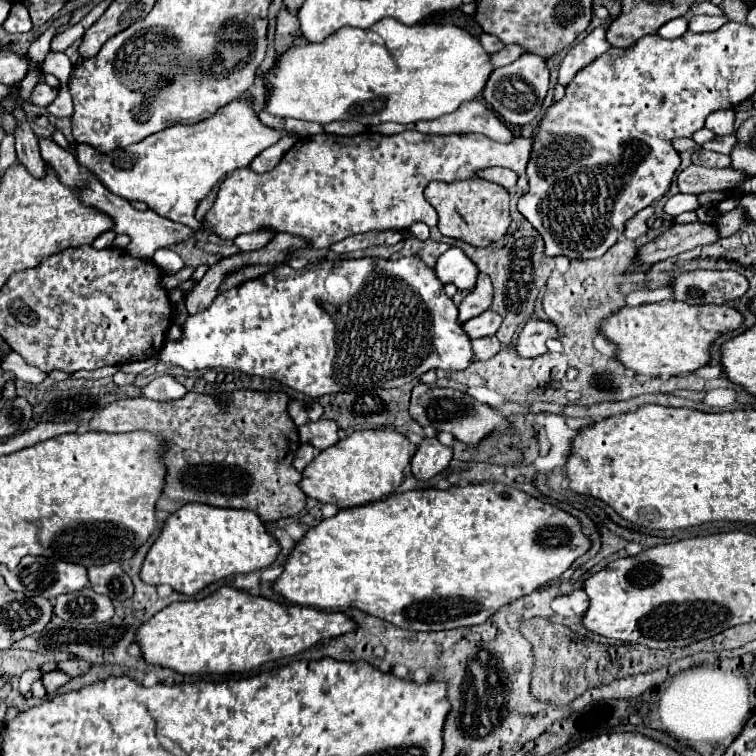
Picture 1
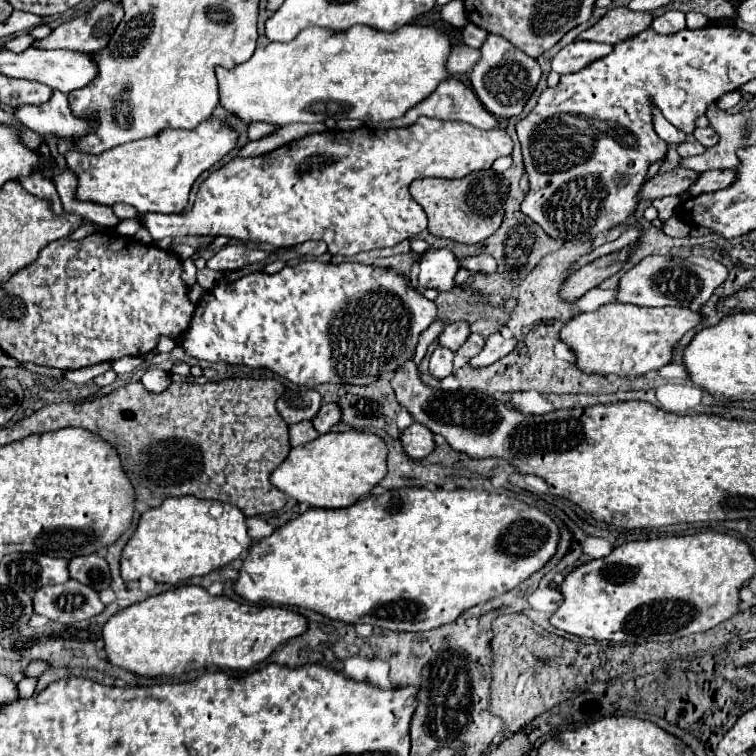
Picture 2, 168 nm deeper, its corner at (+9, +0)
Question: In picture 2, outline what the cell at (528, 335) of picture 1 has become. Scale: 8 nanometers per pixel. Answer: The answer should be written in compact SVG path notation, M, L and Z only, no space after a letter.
M495 333L495 335L487 337L483 351L479 351L479 355L471 357L467 363L469 363L469 367L487 367L487 365L499 361L501 357L505 357L513 349L515 349L515 339L511 335Z

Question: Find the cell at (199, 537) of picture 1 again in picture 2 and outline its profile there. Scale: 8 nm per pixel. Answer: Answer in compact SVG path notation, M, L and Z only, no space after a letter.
M183 495L141 513L135 533L121 551L121 577L125 581L151 577L157 583L175 585L193 575L207 575L243 555L253 543L247 535L245 515L235 505L223 503L223 513L211 517L209 507L209 499Z

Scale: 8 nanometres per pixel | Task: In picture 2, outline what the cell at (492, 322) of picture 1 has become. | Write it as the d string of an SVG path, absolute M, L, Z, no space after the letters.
M457 321L457 323L451 323L447 325L441 335L439 335L439 345L451 349L451 351L457 351L459 345L465 343L465 339L469 337L469 325L465 321Z

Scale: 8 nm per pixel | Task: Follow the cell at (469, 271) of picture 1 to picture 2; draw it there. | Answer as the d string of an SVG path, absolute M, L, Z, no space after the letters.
M429 249L419 261L419 287L429 287L437 291L451 291L453 277L459 269L455 255L449 249Z

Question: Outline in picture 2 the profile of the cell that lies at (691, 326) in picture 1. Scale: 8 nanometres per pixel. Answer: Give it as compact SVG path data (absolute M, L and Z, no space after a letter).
M607 303L595 311L577 313L559 331L559 339L575 353L575 365L581 371L639 377L667 365L673 345L699 321L699 313L683 307L639 307Z

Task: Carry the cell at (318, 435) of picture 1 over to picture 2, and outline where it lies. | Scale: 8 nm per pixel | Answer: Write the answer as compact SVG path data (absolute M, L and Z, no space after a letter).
M325 403L325 405L319 409L319 413L315 415L313 425L315 425L315 429L323 435L323 433L331 431L331 427L333 427L335 423L339 423L339 419L341 419L341 407L339 407L337 403Z

